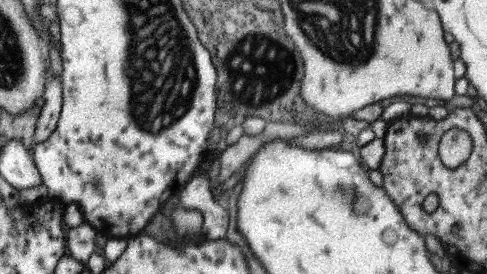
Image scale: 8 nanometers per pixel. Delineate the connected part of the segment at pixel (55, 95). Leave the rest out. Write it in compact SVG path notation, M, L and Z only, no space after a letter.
M50 67L42 98L45 99L45 103L40 108L40 113L35 123L34 141L36 143L45 142L50 137L50 134L58 125L62 109L62 80L51 76Z

